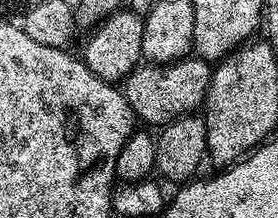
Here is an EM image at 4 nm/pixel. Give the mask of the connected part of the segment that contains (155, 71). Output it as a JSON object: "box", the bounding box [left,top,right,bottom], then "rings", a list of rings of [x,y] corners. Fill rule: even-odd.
{"box":[122,58,213,126],"rings":[[[199,58],[176,60],[173,64],[145,63],[137,66],[122,82],[126,102],[134,110],[137,121],[163,126],[179,116],[195,113],[208,93],[213,65]]]}

